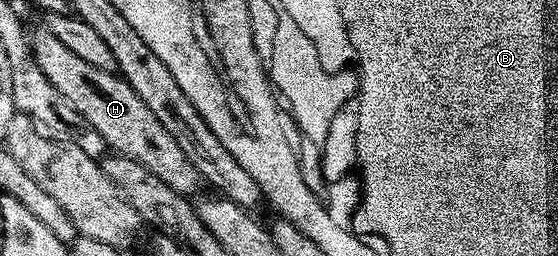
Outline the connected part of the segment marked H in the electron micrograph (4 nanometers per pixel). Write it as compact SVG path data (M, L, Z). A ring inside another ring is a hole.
M42 29L36 31L35 36L30 36L29 42L31 54L35 56L41 73L49 77L53 89L57 89L57 93L61 93L61 97L65 97L65 101L69 101L69 105L81 113L83 120L101 133L104 144L112 152L145 165L153 177L161 177L161 181L165 181L165 185L179 195L194 196L194 191L201 187L197 169L193 169L189 157L181 153L181 145L177 145L173 133L169 133L169 129L157 121L149 105L145 105L145 101L133 93L130 85L118 74L96 69L89 65L89 61L81 61L81 57L69 53L69 49L65 49L65 45L61 45L53 33Z

